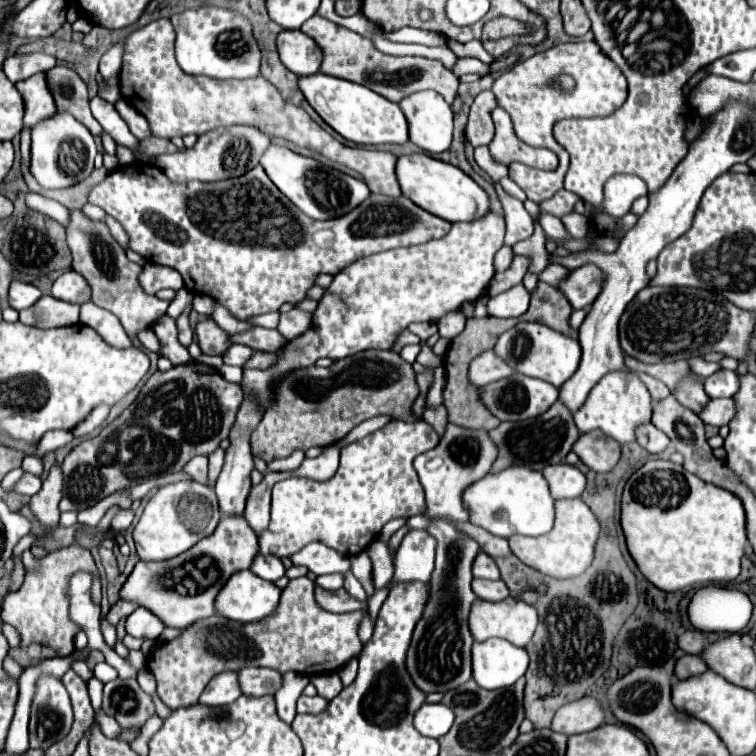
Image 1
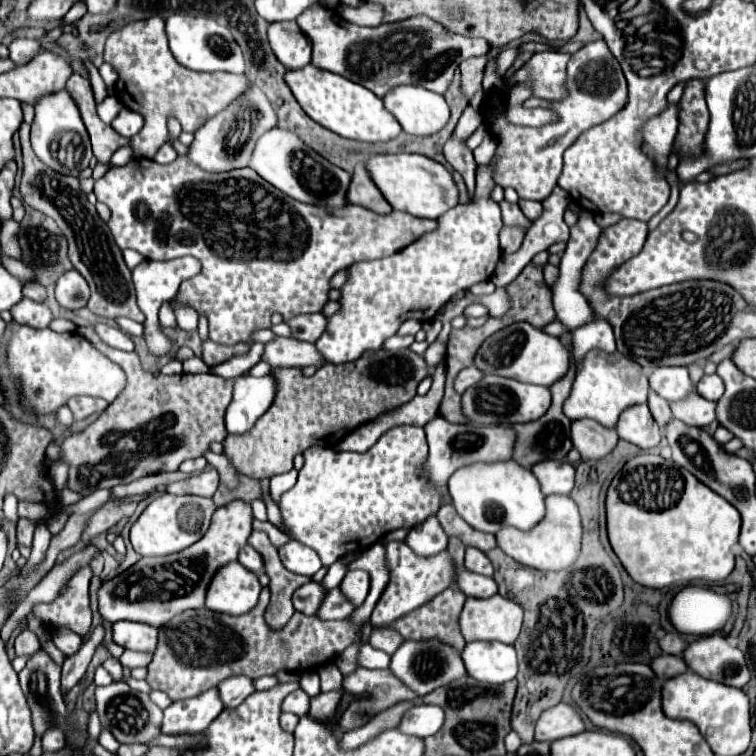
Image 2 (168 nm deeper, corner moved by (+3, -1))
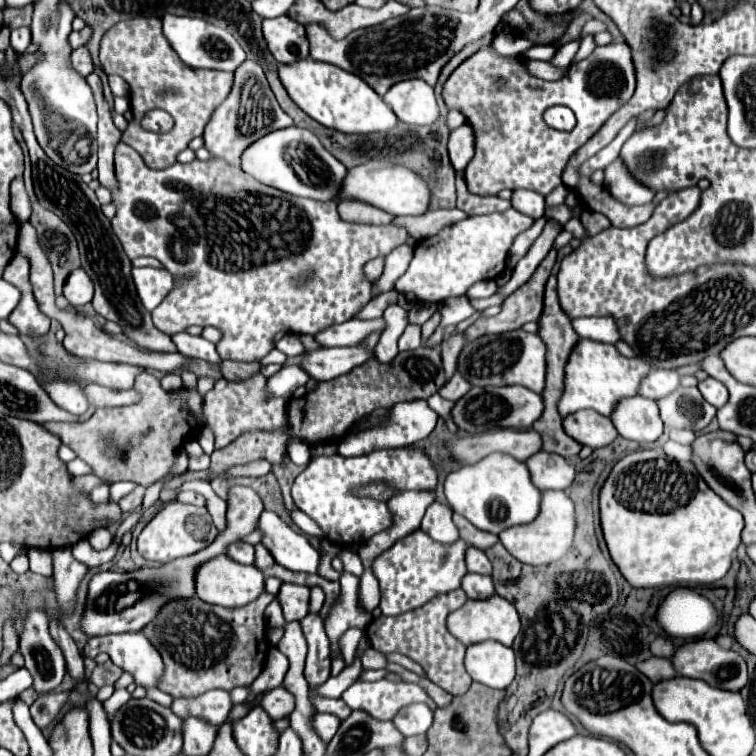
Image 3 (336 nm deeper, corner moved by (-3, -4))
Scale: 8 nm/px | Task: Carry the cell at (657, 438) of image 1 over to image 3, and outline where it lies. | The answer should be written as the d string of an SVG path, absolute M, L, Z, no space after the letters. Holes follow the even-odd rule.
M645 397L621 399L611 415L611 421L621 437L641 445L655 443L663 433L663 421L659 419L657 403Z

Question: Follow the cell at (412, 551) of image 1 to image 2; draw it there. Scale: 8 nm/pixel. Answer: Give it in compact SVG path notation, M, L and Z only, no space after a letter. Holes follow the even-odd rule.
M429 516L425 522L413 526L405 538L405 542L419 556L433 556L447 548L449 536L443 532L437 516Z

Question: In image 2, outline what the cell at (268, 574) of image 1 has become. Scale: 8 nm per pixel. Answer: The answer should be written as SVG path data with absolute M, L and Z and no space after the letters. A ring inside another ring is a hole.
M245 544L239 552L239 558L237 558L245 568L249 568L251 572L261 572L263 570L263 560L261 560L261 554L257 550L253 550L249 544Z

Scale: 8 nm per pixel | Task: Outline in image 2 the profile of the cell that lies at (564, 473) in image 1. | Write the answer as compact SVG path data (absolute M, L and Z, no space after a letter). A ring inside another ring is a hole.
M543 460L533 464L531 472L541 484L541 492L549 494L569 494L573 490L575 468L565 460Z

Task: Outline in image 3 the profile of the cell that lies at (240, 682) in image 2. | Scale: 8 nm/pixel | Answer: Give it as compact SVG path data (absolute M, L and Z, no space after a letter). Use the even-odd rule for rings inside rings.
M213 689L207 691L205 695L199 695L197 699L173 699L171 703L171 711L177 717L203 717L209 723L213 723L215 727L223 725L229 719L229 713L233 709L231 703L231 695L225 689Z

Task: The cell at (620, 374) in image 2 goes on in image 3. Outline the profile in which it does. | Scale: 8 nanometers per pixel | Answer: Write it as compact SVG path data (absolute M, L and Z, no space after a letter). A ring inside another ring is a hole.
M581 339L575 345L565 367L565 391L559 401L559 413L561 417L567 417L581 409L593 409L605 417L611 417L611 411L615 409L615 403L619 403L619 399L639 395L639 383L649 371L651 367L647 367L647 363L643 363L643 359L639 357L627 359L619 355L613 345Z

